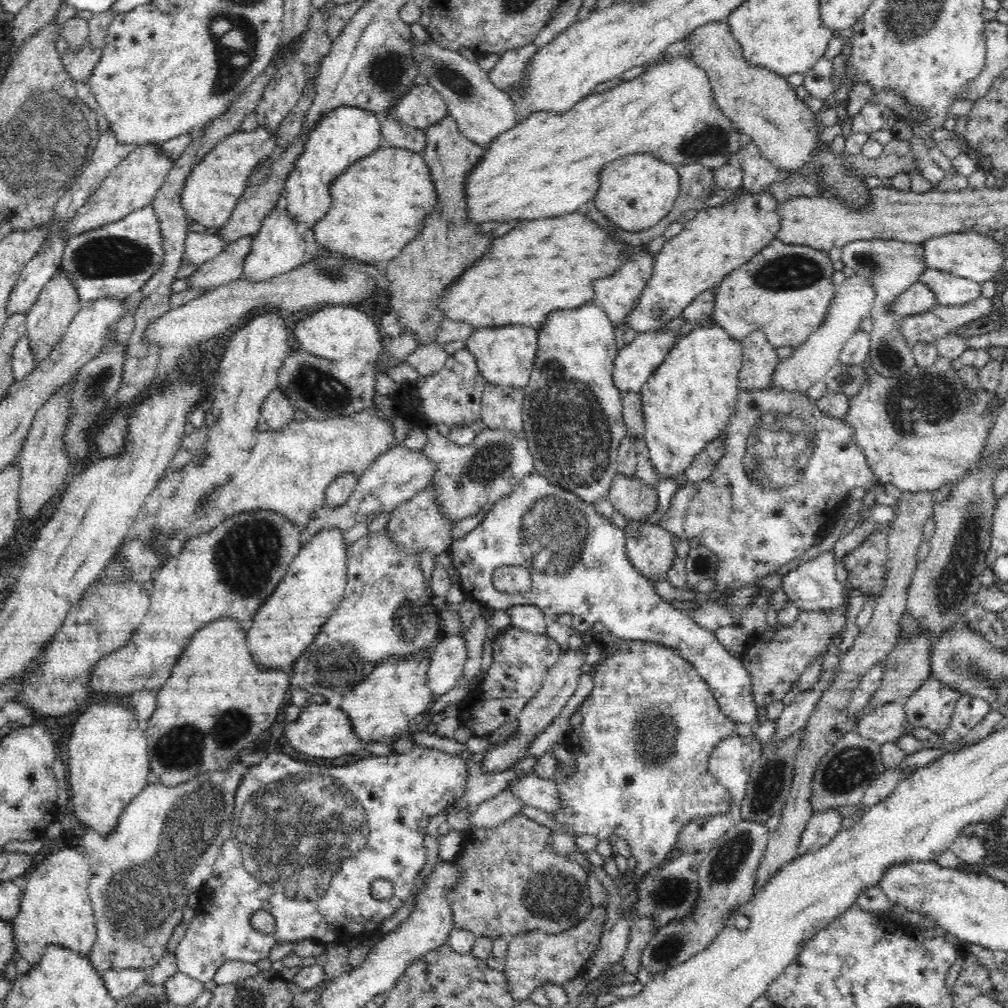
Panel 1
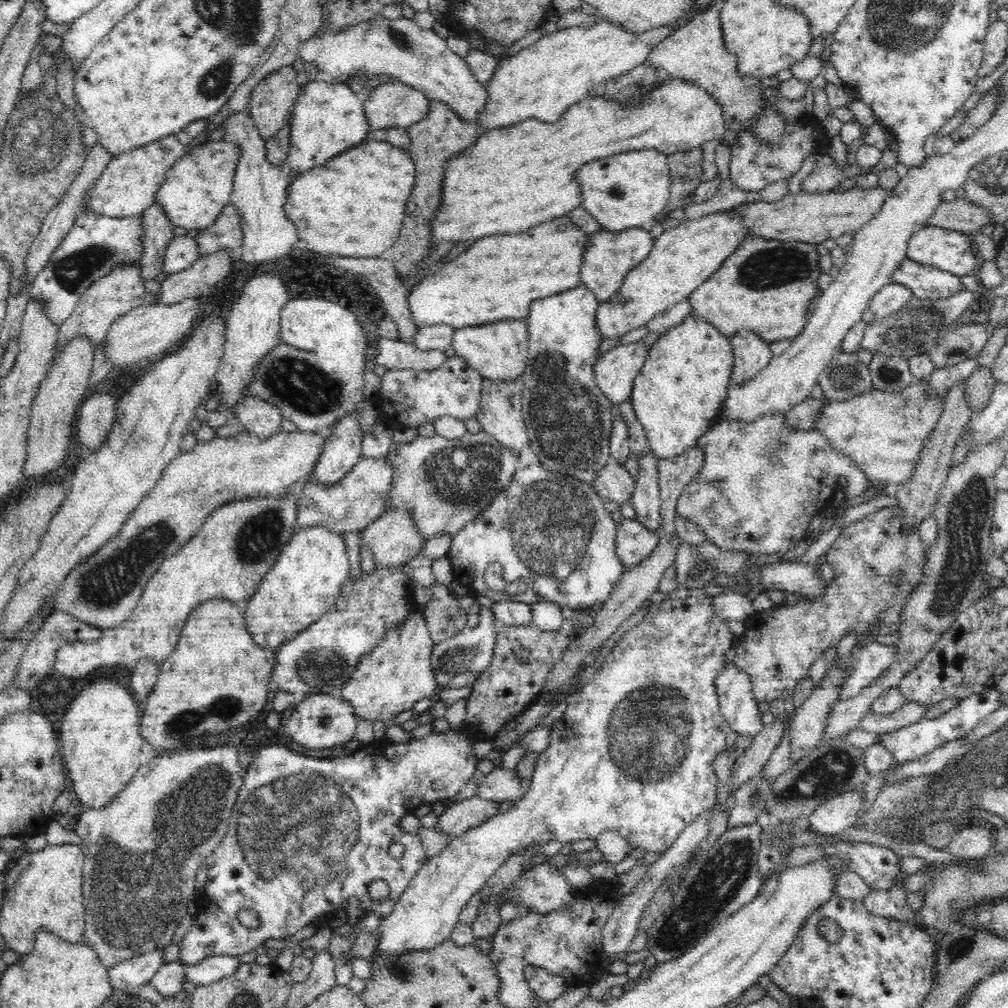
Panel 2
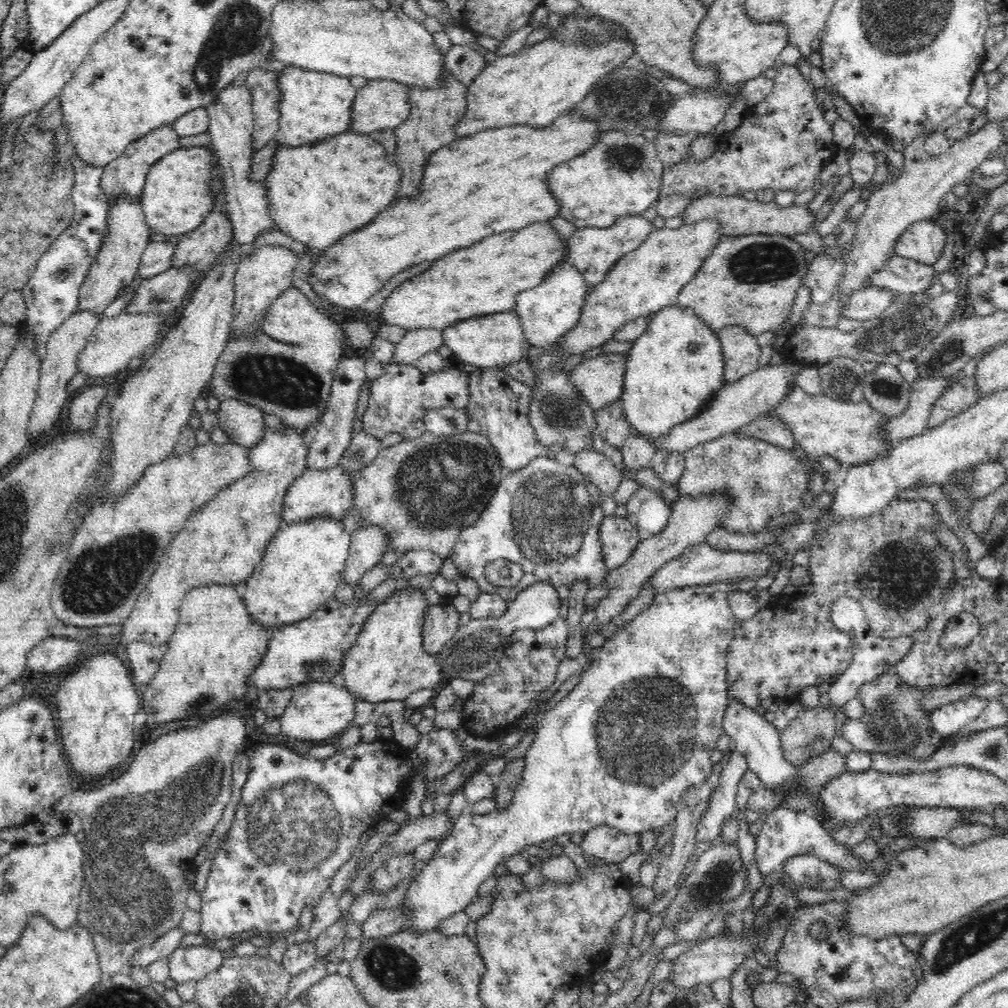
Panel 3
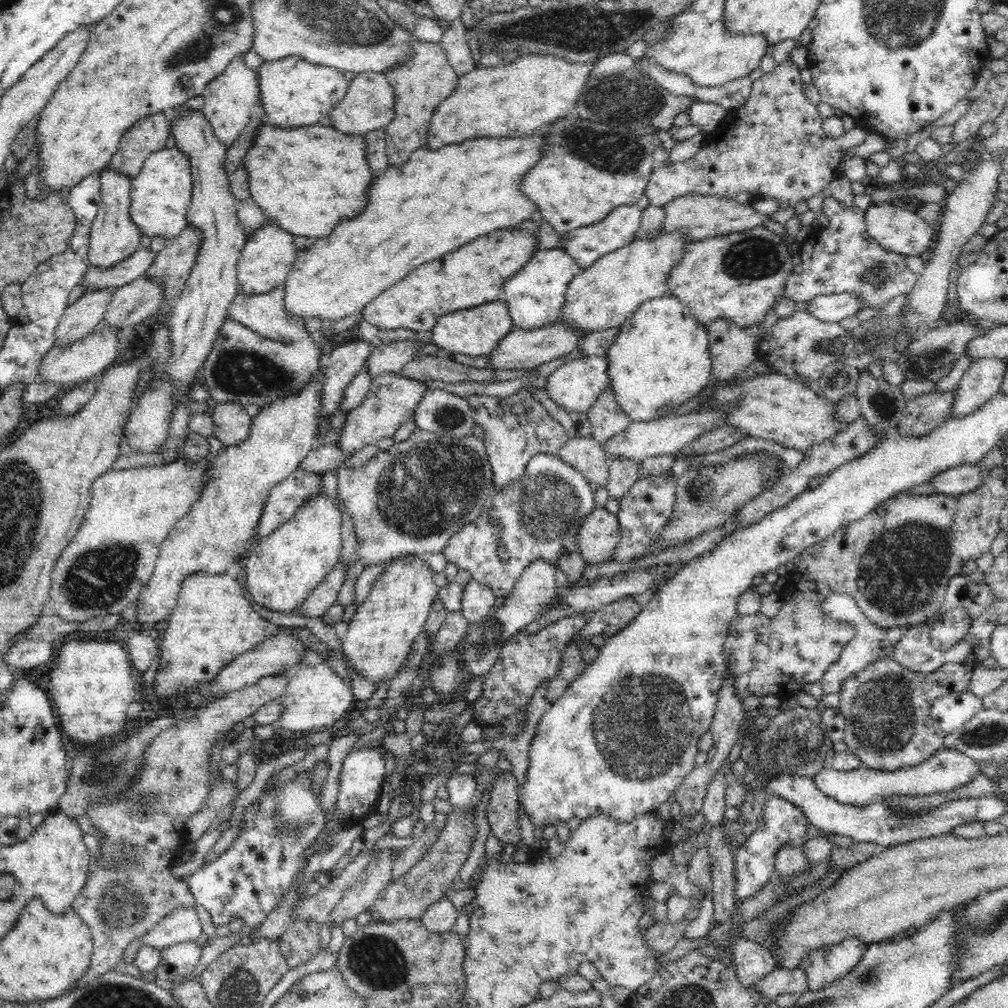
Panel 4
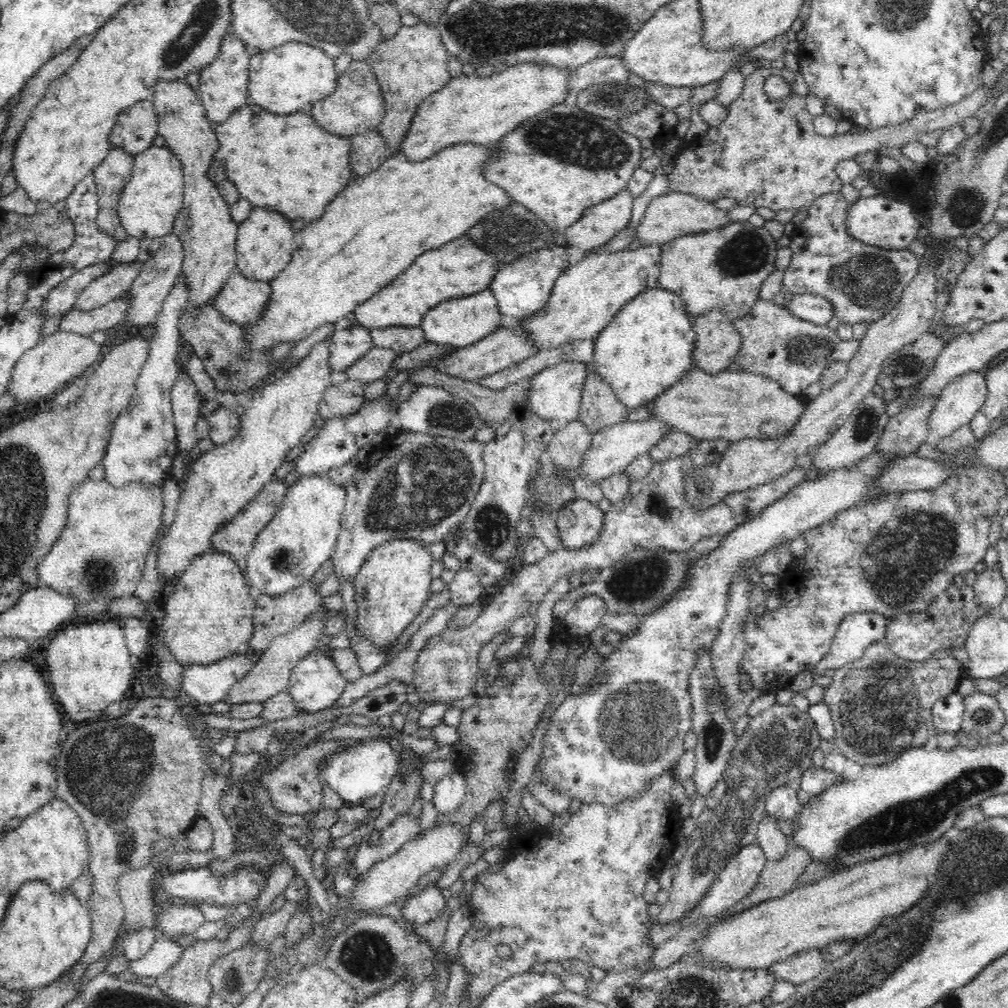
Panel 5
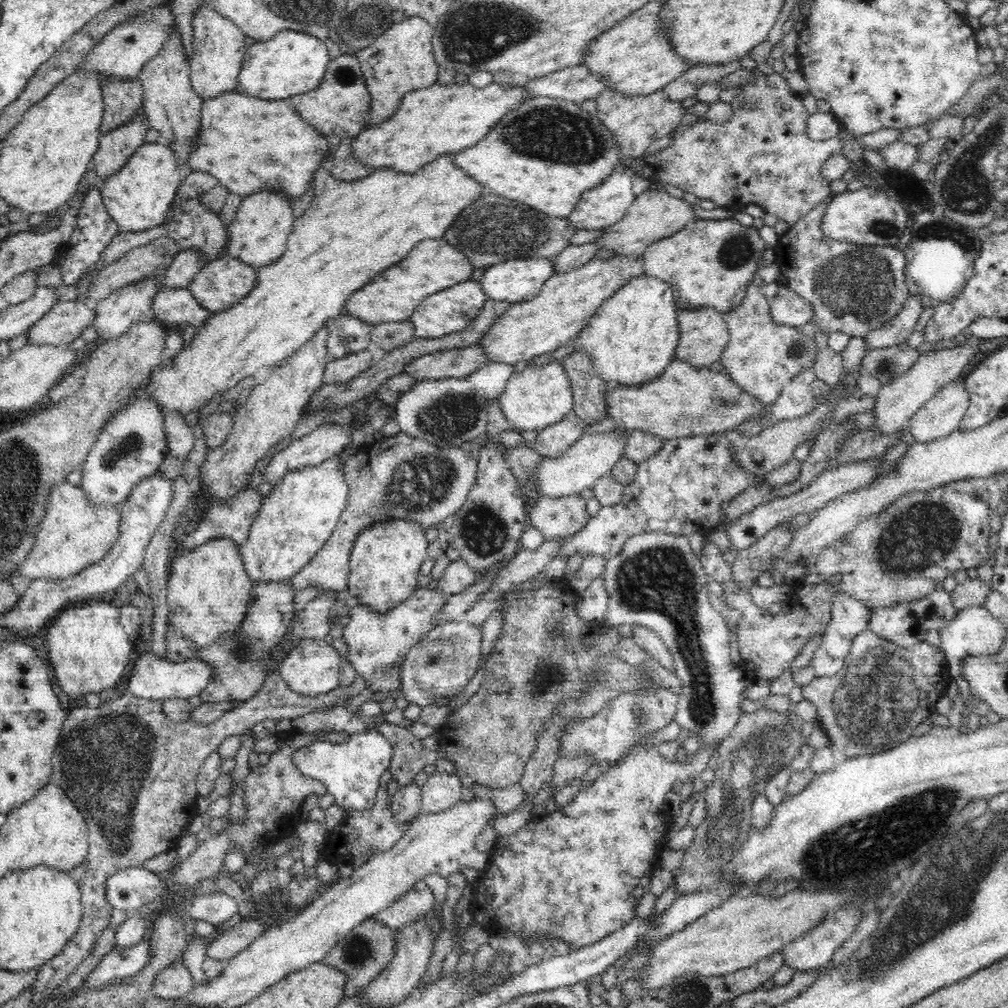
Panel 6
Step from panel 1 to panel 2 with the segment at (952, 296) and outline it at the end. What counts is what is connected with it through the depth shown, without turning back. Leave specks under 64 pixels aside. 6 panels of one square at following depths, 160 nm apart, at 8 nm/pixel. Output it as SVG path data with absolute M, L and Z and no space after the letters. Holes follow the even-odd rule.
M906 257L897 265L891 282L909 288L914 297L943 299L963 291L961 278L936 267L920 264Z

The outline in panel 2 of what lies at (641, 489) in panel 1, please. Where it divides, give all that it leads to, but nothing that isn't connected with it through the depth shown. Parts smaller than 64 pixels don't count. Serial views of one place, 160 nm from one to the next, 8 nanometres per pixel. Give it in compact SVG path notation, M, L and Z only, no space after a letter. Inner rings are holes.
M610 457L598 472L593 488L597 490L602 500L614 501L622 506L632 500L636 484L637 480L625 470L624 466Z

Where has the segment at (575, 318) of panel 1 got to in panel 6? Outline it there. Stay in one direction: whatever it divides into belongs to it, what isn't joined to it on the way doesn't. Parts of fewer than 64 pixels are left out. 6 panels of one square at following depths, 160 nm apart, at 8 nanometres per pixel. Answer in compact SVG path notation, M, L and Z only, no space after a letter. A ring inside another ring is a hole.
M520 258L491 265L486 269L479 283L488 297L498 301L506 300L512 304L527 301L536 296L541 291L544 282L554 274L556 274L556 269L551 259Z

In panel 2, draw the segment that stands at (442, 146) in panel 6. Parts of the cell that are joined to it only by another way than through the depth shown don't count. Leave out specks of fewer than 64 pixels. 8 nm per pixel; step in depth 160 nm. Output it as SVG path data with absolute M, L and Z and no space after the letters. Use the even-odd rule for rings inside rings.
M597 18L590 28L566 28L556 30L552 28L549 35L538 39L534 44L523 48L520 53L508 55L500 58L500 64L492 78L484 84L487 92L487 101L483 111L479 114L480 131L490 131L502 126L516 125L530 118L542 120L542 122L552 123L565 113L565 110L588 97L590 90L594 86L624 74L647 62L648 54L652 48L660 45L664 38L668 38L674 27L661 27L648 30L647 32L636 34L630 33L618 25L614 25L602 18Z

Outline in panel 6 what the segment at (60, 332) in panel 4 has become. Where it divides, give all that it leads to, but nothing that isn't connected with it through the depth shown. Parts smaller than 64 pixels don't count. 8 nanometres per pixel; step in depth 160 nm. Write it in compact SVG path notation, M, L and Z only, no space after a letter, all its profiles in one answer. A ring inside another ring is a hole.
M167 234L151 240L148 244L132 248L132 250L129 250L120 260L112 262L113 264L99 271L96 278L92 280L90 292L88 292L88 296L86 296L86 300L84 300L86 306L94 309L97 302L100 302L100 299L106 298L109 294L116 292L116 290L123 286L134 284L134 282L138 282L138 280L155 277L158 281L161 281L166 275L170 264L172 264L172 260L176 258L176 255L180 251L180 247L176 245L176 241Z

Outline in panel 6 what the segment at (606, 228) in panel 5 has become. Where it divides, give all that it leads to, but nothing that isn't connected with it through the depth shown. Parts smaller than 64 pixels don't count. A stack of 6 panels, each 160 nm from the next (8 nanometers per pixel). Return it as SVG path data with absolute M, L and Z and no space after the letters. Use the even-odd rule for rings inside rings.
M614 169L608 178L604 179L598 186L586 189L581 194L576 208L570 213L568 221L576 230L601 230L618 222L632 204L637 196L632 192L632 176L630 172Z

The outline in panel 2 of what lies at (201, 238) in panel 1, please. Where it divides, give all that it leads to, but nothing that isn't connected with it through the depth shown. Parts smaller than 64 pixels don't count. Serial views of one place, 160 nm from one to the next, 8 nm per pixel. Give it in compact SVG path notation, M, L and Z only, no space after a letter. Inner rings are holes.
M176 235L169 243L163 254L162 272L178 273L194 264L202 256L194 237Z

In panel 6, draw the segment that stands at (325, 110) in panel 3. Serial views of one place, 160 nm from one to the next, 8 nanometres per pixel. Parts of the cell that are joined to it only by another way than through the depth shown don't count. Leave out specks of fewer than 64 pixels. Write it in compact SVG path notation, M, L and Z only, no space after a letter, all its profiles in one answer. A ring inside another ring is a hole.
M280 30L274 38L256 41L246 49L244 64L242 64L242 70L240 70L237 80L240 88L244 90L244 94L248 96L264 100L288 100L291 96L314 90L323 81L330 60L331 57L324 41L316 38L316 36L296 30Z

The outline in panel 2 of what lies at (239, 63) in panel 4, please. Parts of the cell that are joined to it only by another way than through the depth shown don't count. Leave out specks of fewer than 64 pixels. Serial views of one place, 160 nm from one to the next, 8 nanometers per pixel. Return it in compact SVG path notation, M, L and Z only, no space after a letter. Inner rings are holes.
M250 110L230 113L222 122L222 140L240 144L240 162L234 173L233 191L229 203L236 207L241 216L243 232L241 260L252 267L263 262L274 262L288 258L298 242L298 229L286 218L284 205L289 189L289 177L285 167L274 166L267 161L265 141L253 122Z

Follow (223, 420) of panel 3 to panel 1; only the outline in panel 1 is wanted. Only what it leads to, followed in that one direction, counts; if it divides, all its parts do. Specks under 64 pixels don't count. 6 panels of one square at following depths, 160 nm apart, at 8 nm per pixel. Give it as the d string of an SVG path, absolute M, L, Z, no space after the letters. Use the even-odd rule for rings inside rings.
M276 388L263 400L261 417L268 424L269 430L280 430L294 420L296 411L297 408L289 401L289 398Z

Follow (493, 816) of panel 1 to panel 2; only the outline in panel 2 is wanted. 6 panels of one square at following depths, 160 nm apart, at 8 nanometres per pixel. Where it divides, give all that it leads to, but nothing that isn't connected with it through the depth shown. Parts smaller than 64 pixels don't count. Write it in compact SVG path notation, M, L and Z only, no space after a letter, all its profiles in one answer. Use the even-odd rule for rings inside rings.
M476 795L471 796L459 803L446 806L437 816L438 820L433 828L452 837L460 836L469 828L498 813L498 806L499 803L494 800L484 800Z

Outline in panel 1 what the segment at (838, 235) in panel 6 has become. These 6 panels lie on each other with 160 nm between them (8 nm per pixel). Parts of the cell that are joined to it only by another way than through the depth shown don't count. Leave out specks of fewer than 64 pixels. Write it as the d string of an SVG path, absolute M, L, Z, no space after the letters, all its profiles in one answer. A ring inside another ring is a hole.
M977 232L950 233L930 237L922 244L927 268L943 270L957 278L966 278L982 284L989 280L998 280L1004 270L1004 259L1007 250L1002 245L1000 235L982 235Z

